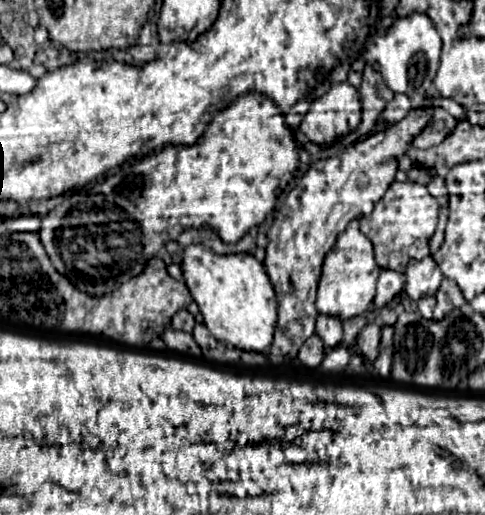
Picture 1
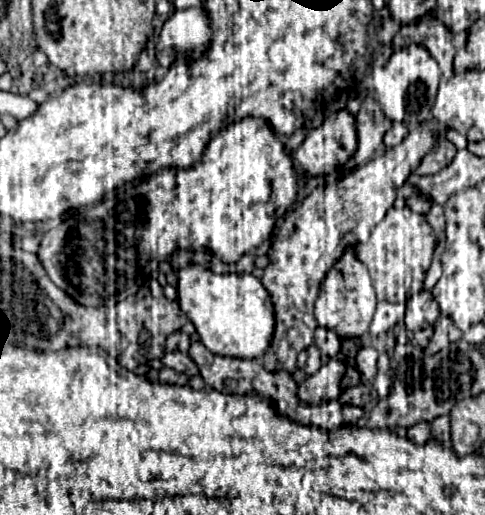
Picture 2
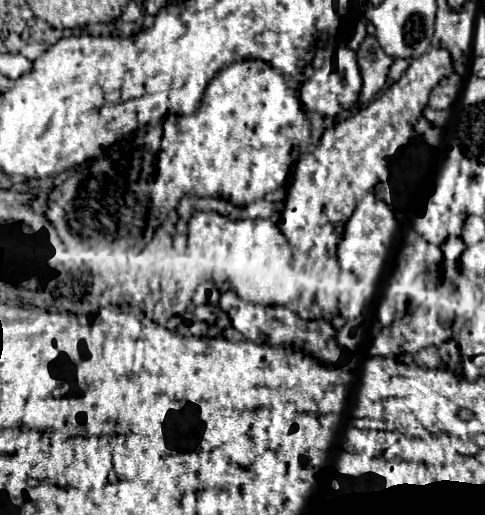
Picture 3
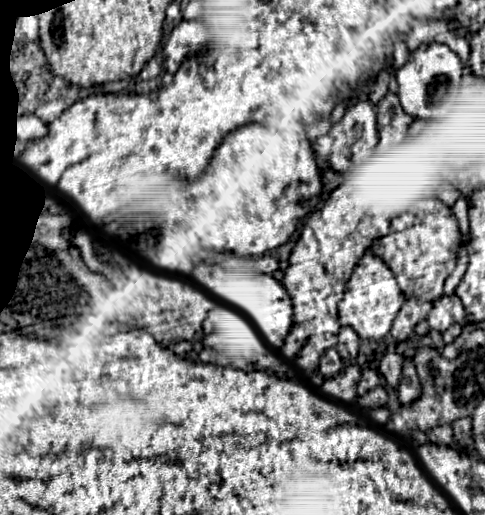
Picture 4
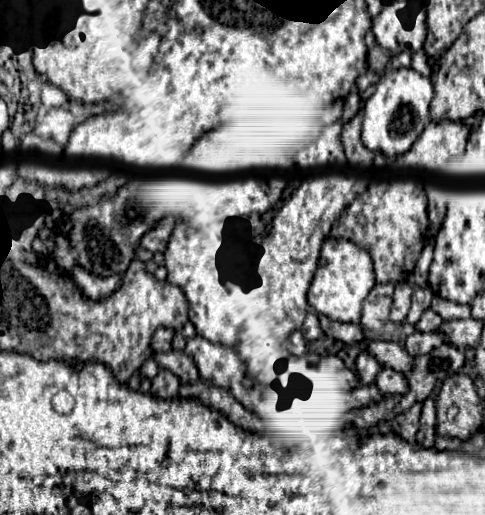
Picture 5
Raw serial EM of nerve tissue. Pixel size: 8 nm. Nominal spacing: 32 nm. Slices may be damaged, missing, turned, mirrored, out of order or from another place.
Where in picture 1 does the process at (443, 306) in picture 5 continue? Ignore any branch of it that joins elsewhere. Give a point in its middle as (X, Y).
(484, 303)

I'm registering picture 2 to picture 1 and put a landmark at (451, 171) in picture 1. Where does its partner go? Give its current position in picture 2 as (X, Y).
(448, 198)

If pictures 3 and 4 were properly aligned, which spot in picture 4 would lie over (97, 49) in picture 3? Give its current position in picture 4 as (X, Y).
(111, 110)

